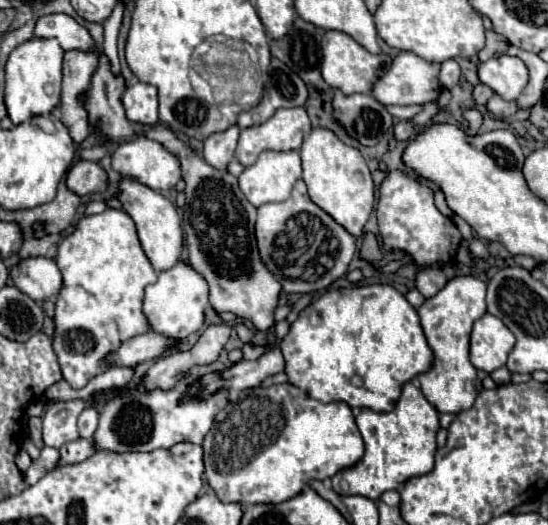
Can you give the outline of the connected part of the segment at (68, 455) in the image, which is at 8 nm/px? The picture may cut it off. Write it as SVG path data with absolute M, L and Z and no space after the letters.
M75 440L75 442L67 442L63 448L59 448L59 462L57 466L71 466L77 462L85 462L85 458L91 458L95 454L95 446L93 440Z

